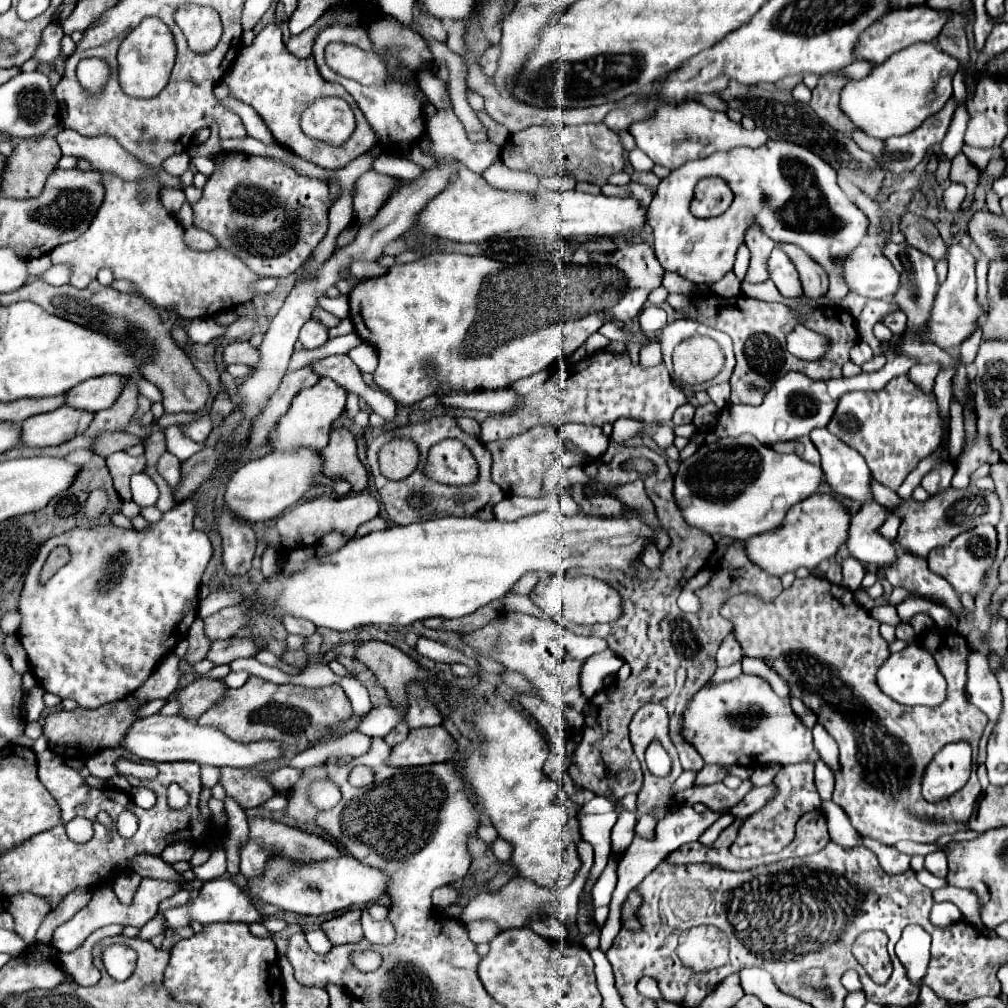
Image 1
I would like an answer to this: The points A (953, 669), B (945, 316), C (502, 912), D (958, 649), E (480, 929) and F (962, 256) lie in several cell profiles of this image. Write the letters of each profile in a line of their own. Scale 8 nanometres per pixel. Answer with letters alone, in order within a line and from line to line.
A D
B F
C
E

